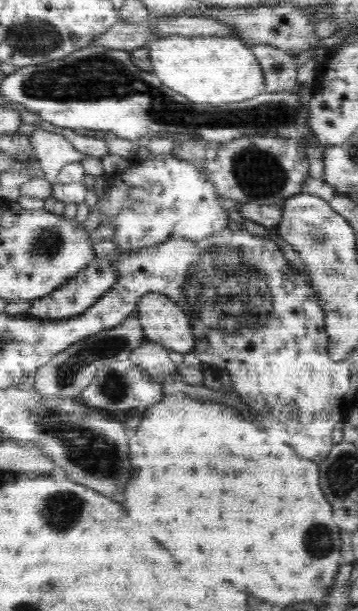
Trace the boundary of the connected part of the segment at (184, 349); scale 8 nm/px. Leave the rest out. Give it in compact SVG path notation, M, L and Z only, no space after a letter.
M149 292L149 294L141 296L136 312L146 339L164 345L170 352L186 354L194 351L196 340L189 315L185 314L185 311L168 296Z

